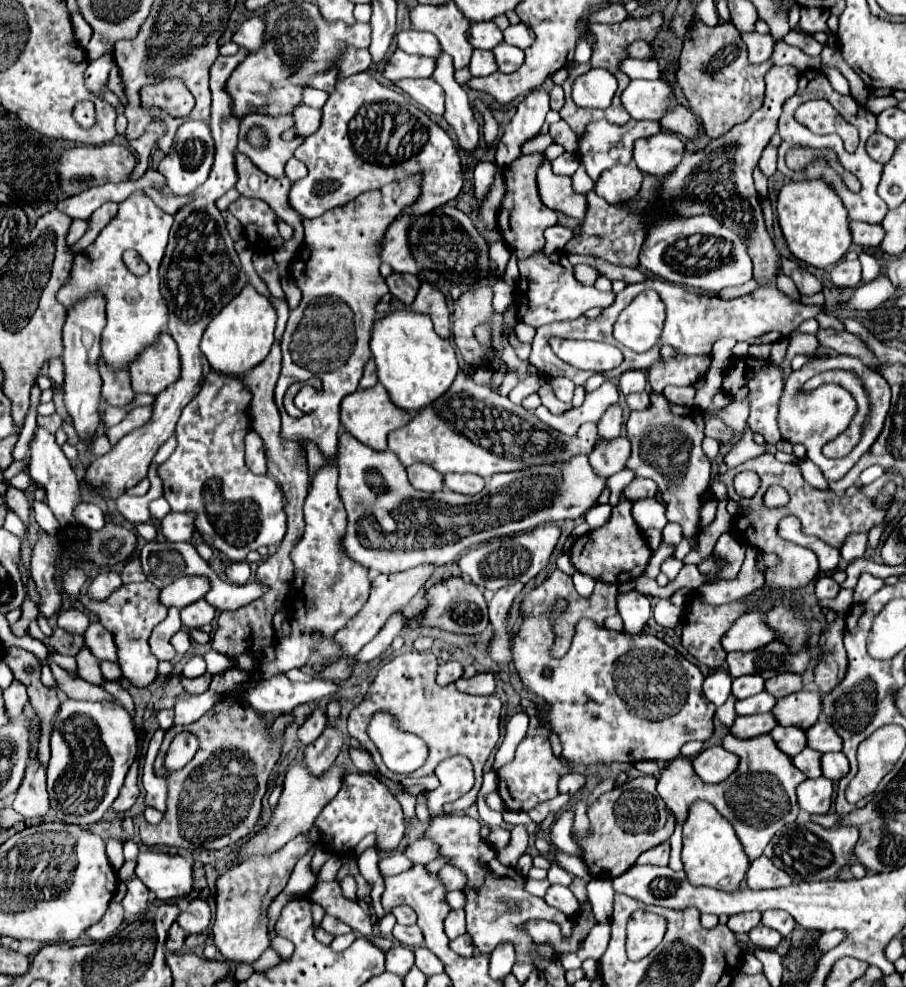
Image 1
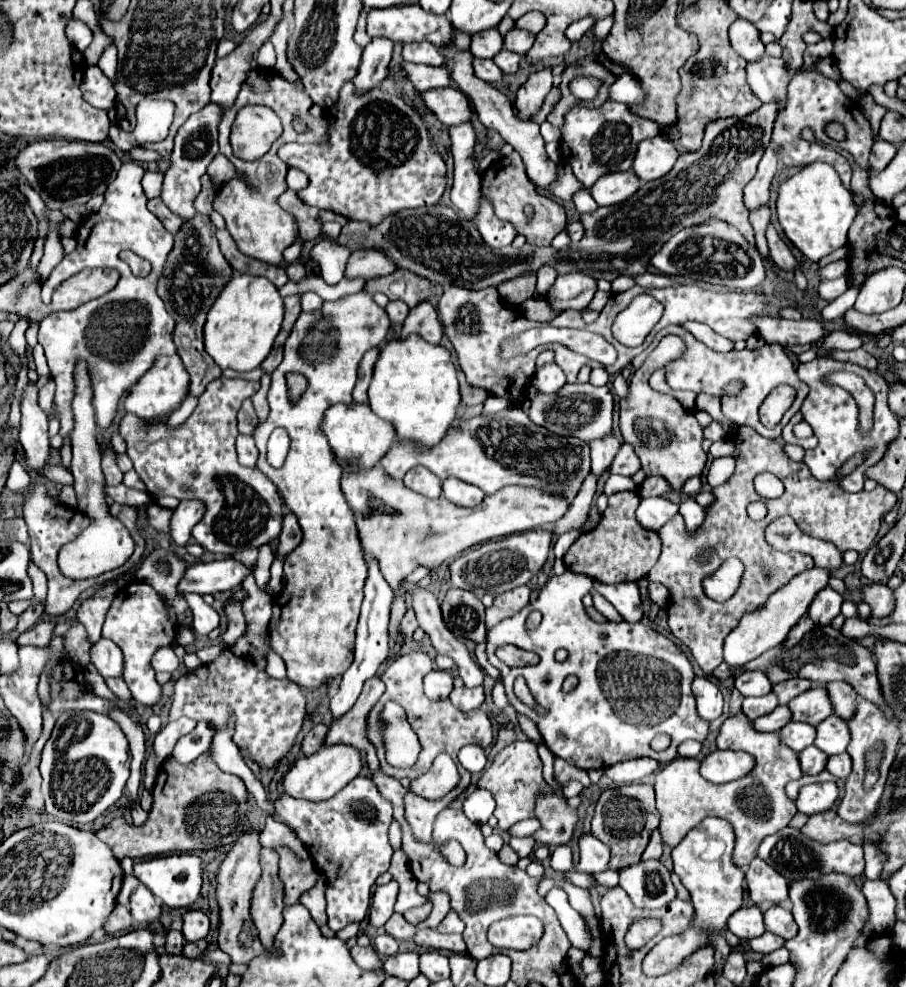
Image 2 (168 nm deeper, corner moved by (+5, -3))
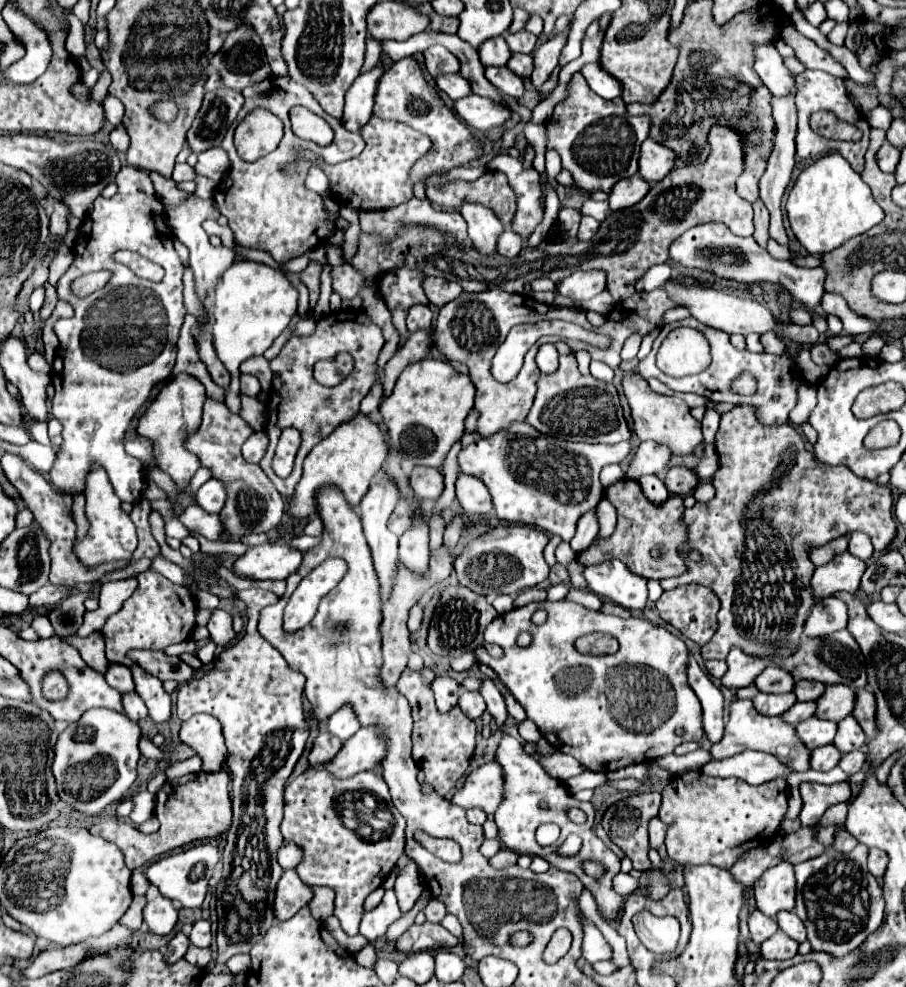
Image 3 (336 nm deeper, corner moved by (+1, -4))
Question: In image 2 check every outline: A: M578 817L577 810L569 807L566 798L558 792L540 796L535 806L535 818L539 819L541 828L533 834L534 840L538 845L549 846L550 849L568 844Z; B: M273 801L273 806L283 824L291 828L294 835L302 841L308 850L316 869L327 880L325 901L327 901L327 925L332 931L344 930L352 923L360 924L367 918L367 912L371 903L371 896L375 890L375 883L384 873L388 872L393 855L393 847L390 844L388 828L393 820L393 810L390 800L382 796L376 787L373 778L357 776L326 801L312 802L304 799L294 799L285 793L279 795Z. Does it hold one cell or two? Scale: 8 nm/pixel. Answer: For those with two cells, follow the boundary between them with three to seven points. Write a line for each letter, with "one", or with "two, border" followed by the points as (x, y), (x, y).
A: one
B: one

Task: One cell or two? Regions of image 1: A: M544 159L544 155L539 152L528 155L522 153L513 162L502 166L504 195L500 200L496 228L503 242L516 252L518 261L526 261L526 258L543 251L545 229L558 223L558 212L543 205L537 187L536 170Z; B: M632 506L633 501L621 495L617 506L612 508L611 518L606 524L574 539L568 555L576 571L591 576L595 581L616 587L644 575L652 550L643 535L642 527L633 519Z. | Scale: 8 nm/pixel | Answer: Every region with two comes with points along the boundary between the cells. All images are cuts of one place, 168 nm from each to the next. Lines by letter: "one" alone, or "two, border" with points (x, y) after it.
A: one
B: one

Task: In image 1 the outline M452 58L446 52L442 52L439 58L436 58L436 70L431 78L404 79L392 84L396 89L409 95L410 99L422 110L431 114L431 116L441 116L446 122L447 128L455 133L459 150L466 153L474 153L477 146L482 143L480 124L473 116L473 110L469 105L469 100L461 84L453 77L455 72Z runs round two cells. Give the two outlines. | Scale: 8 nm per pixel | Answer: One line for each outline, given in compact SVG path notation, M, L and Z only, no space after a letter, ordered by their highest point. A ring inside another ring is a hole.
M442 52L441 56L436 58L436 70L432 77L445 91L443 118L447 128L455 133L459 150L465 154L474 153L477 146L482 143L480 124L473 116L466 91L453 77L455 71L451 56Z
M431 78L404 79L392 84L431 116L445 115L446 96L443 87Z

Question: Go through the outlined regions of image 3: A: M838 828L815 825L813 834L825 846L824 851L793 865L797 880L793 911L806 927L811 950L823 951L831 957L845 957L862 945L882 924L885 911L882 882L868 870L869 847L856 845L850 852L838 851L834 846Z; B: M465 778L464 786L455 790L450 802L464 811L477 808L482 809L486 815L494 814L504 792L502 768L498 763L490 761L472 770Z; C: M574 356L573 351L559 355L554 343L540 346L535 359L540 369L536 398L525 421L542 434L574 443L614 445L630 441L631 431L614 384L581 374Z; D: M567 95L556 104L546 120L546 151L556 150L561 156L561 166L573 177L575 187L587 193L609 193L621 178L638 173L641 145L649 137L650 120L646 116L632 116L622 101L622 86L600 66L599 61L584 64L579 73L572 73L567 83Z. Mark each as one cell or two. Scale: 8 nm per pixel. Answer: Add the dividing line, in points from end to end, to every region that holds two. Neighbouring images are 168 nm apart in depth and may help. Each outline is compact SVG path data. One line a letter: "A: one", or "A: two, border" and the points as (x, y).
A: one
B: one
C: two, border (559, 355), (558, 365), (552, 372), (540, 373)
D: two, border (579, 72), (587, 85), (595, 93), (606, 99), (620, 97)

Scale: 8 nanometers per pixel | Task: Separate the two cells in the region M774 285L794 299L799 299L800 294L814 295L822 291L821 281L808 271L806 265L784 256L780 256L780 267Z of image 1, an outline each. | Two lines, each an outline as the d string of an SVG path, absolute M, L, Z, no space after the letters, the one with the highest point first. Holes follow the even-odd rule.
M780 256L780 267L785 275L793 279L793 283L801 295L814 295L822 291L821 281L808 271L806 265L799 264L798 260Z
M781 267L778 269L778 275L774 285L777 285L777 288L781 289L781 291L784 291L784 294L790 295L791 298L799 299L800 292L797 290L797 287L795 287L793 279L785 275Z

